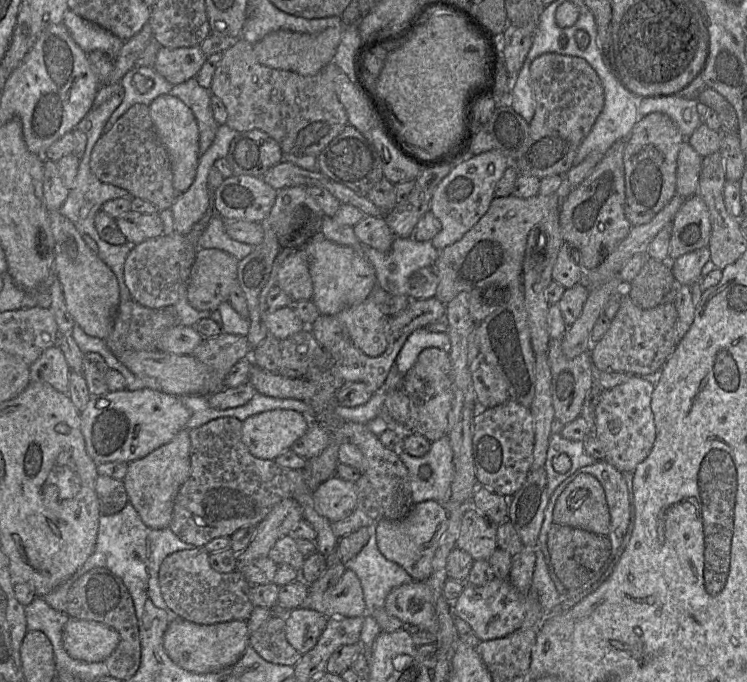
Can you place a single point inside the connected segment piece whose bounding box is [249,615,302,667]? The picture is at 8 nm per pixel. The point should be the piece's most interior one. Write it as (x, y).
(269, 641)

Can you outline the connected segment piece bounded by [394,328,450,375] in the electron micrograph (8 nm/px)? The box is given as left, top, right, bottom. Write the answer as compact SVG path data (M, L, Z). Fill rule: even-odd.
M427 328L416 329L403 344L394 365L405 375L422 350L431 347L448 349L449 344L450 339L446 332L431 332Z

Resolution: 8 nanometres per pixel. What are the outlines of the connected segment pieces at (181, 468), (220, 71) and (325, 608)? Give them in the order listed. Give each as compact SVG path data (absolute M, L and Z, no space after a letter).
M187 429L180 430L168 443L145 457L128 463L123 479L129 502L143 523L155 530L168 528L172 520L175 497L190 475L191 440Z
M237 38L234 45L223 52L212 77L210 92L219 97L227 110L226 124L238 131L259 129L274 138L283 153L301 156L318 156L345 128L348 116L333 84L321 73L301 75L293 71L271 68L261 64L254 53L253 44Z
M346 569L344 571L342 577L332 589L324 593L308 592L305 603L300 607L316 610L325 615L327 618L331 617L351 618L351 617L365 616L365 614L367 613L360 580L357 577L357 575L349 569Z

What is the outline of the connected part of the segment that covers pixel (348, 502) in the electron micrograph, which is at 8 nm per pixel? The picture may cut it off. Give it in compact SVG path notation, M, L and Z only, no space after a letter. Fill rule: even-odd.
M335 474L321 483L313 493L314 508L331 523L349 516L356 508L355 483Z

